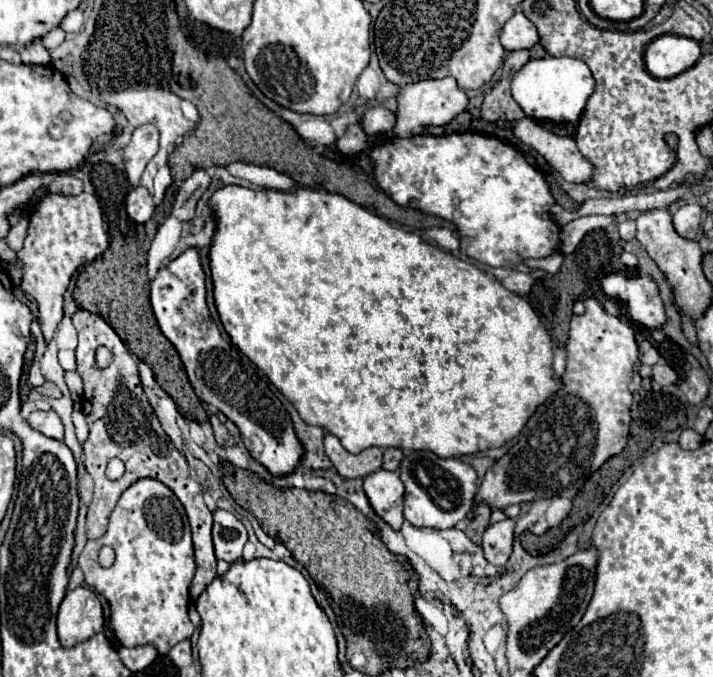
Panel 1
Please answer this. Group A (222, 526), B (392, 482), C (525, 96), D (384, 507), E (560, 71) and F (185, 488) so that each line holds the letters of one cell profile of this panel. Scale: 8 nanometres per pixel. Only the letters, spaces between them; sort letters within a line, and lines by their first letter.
A
B D
C E
F

